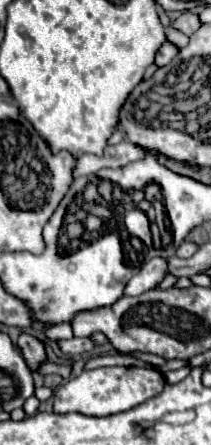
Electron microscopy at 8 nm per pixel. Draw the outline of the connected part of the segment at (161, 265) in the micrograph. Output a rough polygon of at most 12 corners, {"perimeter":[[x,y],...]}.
{"perimeter":[[154,257],[130,279],[124,295],[142,295],[168,275],[168,261]]}

